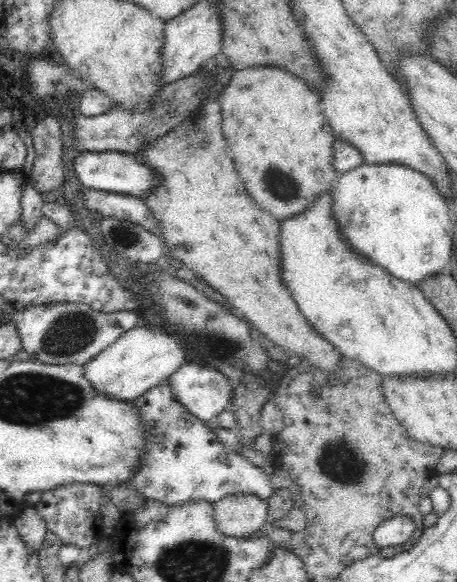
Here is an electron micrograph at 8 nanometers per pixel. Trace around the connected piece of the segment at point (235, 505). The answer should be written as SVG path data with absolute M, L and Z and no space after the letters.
M234 493L213 503L217 529L226 536L247 539L266 522L268 503L254 495Z

